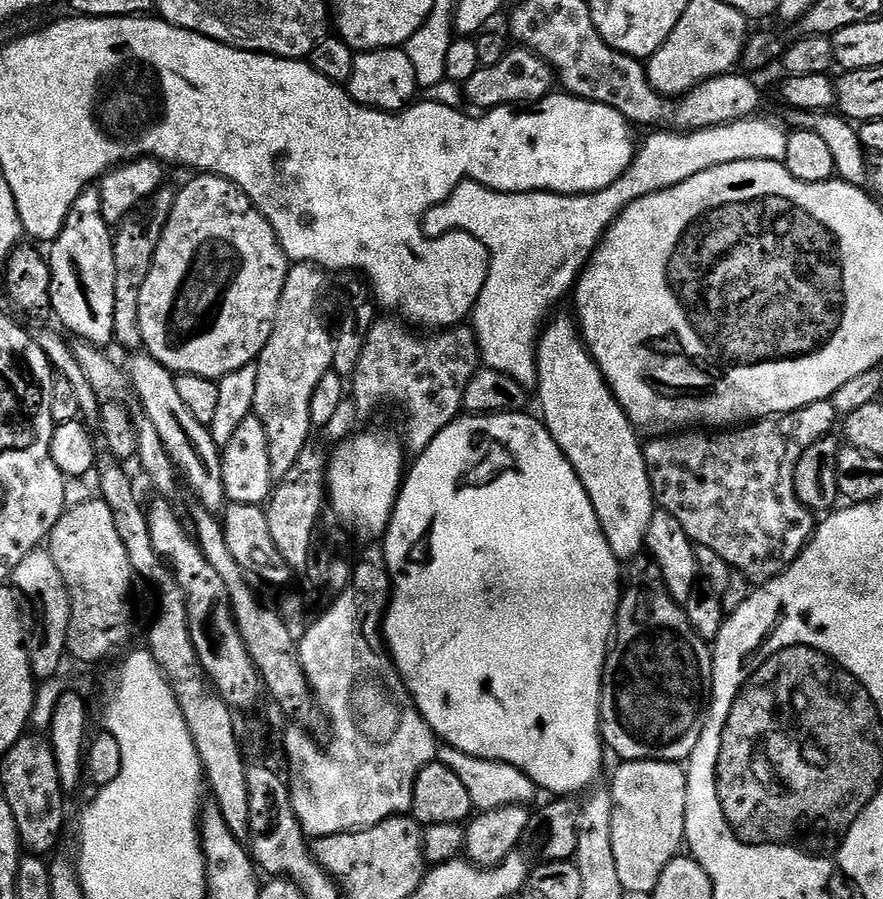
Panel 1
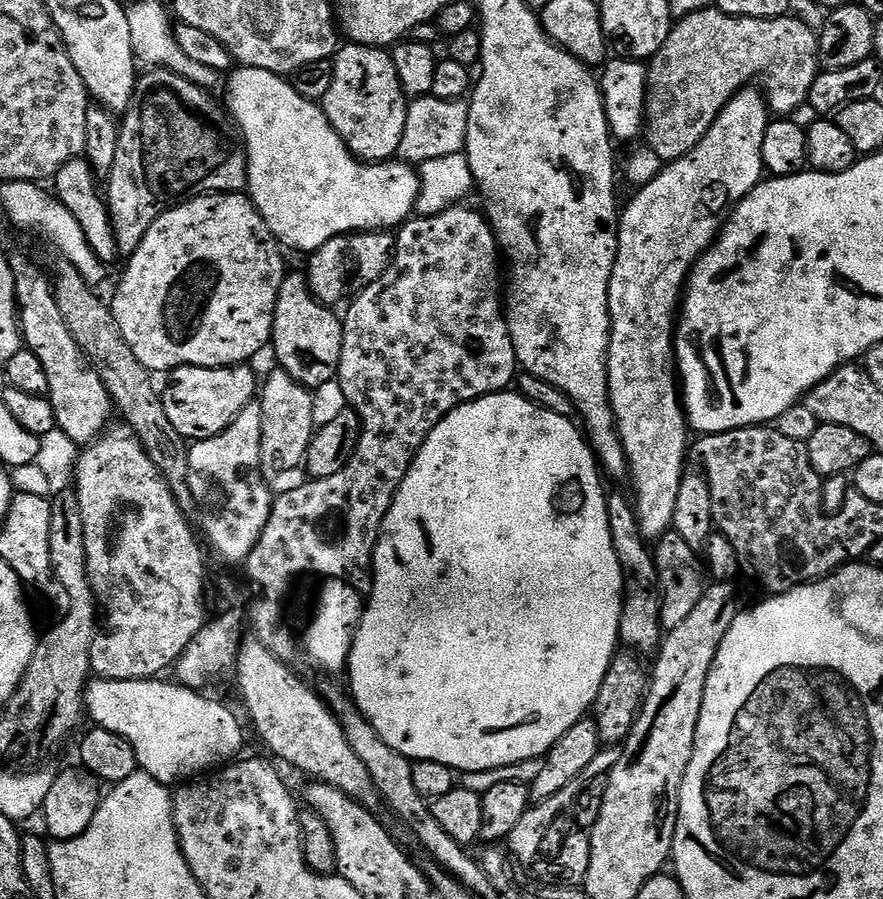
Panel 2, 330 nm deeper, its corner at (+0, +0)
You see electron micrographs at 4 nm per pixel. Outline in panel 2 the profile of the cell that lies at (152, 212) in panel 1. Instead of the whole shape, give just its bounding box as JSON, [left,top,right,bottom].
[106,68,248,258]

